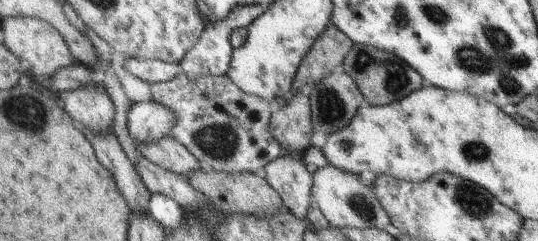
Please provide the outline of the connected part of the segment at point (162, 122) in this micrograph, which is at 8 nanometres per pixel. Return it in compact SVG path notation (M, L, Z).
M153 99L134 104L127 115L130 136L137 141L153 142L172 132L176 114L164 104Z

